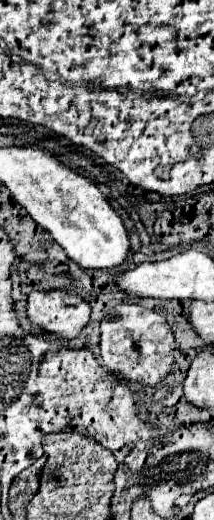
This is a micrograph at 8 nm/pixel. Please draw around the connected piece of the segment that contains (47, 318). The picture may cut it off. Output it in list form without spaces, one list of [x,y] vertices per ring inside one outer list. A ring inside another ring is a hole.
[[[34,289],[28,297],[28,319],[52,335],[74,339],[90,319],[90,305],[64,289]]]

